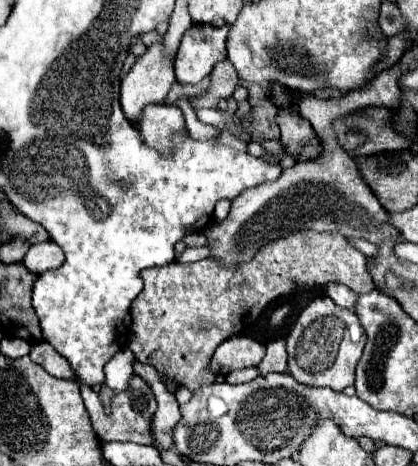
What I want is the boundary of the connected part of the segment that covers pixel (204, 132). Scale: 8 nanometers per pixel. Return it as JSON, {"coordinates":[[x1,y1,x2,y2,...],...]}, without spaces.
{"coordinates":[[181,97,177,99,177,107,183,111,185,115,185,121,187,121,187,131,193,139,211,139,211,137,217,137,219,135,219,129,217,127,211,127,211,125,205,125,197,119,191,103,187,101,187,97]]}

